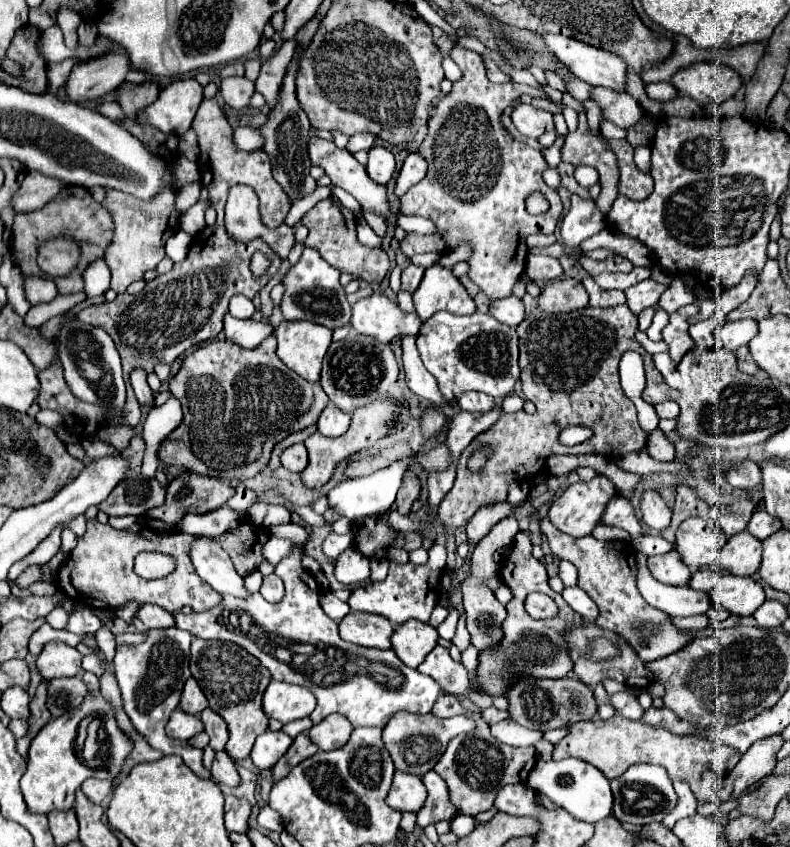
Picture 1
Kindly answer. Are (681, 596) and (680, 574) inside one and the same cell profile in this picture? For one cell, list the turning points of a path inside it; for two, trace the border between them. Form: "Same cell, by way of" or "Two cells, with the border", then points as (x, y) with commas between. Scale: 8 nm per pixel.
Two cells, with the border (647, 558), (646, 565), (648, 571), (656, 581), (659, 581), (660, 583), (666, 585), (680, 587), (688, 585)

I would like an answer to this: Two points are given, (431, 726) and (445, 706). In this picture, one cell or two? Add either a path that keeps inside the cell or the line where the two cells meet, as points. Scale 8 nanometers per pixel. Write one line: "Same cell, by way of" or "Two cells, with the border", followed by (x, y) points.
Two cells, with the border (432, 712), (436, 717), (439, 718), (450, 718), (462, 714), (467, 715), (470, 719)

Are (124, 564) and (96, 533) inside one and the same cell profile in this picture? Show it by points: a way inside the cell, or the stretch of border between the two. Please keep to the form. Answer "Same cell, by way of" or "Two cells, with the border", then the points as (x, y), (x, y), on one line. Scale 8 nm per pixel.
Same cell, by way of (113, 543)

